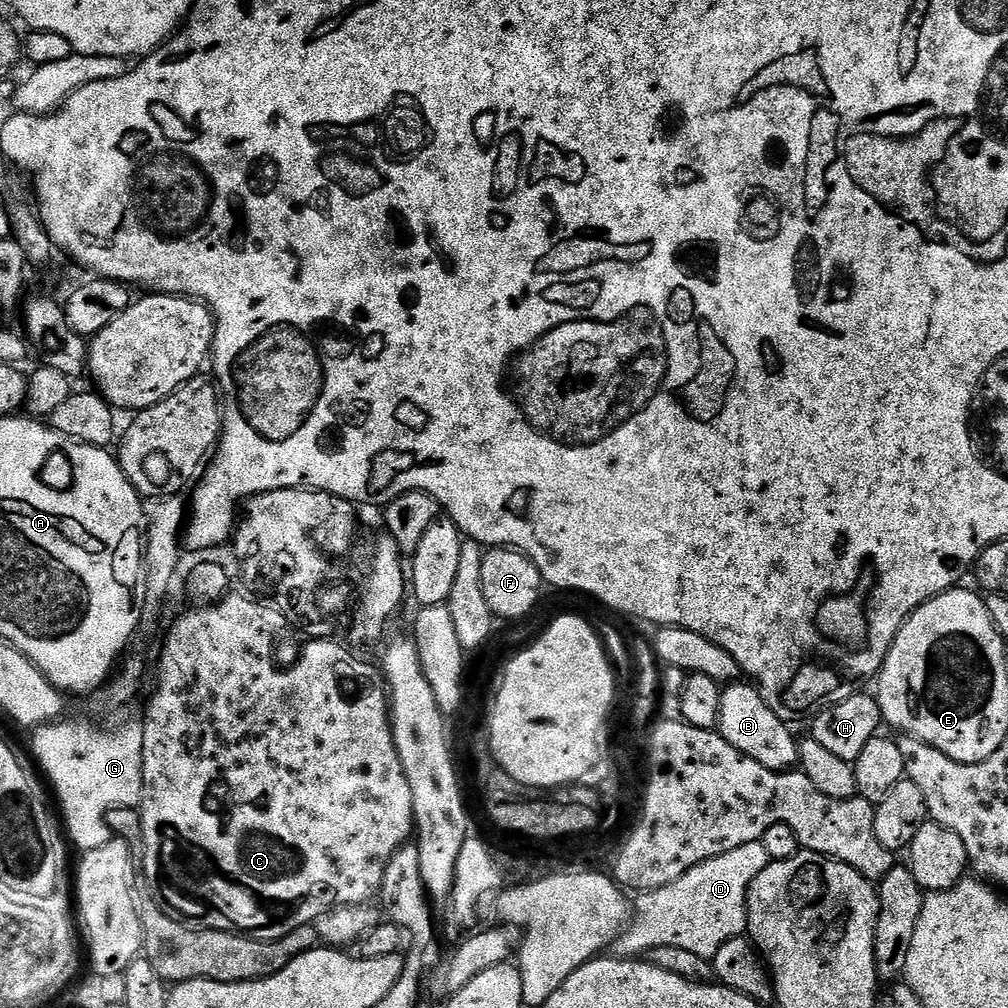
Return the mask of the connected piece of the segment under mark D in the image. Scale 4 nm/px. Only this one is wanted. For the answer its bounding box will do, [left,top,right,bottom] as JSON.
[611,840,770,960]

